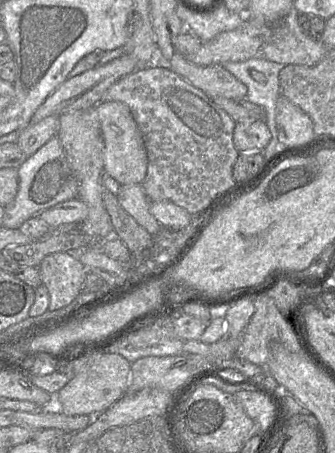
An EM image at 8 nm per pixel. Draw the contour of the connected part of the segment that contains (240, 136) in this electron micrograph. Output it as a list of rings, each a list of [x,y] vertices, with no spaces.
[[[263,121],[235,123],[233,143],[239,154],[261,152],[270,140],[271,133]]]

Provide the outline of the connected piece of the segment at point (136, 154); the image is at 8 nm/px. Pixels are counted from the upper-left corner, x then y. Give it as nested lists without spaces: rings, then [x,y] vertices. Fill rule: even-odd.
[[[100,101],[94,107],[104,142],[104,172],[114,178],[120,186],[142,184],[147,173],[147,152],[130,110],[118,101]]]

